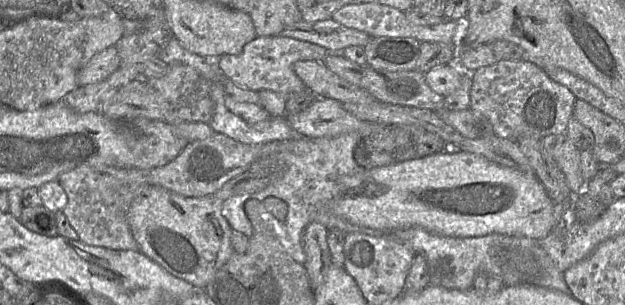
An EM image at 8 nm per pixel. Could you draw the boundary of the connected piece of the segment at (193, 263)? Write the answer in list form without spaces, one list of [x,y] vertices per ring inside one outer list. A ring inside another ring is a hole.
[[[268,156],[208,196],[184,196],[159,185],[142,187],[131,202],[127,215],[139,250],[171,275],[205,289],[235,252],[231,242],[233,228],[222,214],[224,201],[234,195],[264,189],[282,178],[285,172],[284,159]]]

